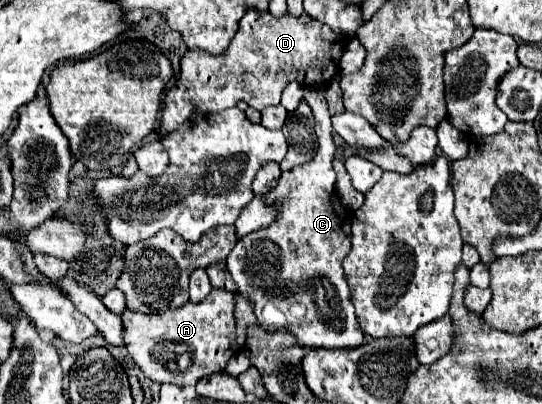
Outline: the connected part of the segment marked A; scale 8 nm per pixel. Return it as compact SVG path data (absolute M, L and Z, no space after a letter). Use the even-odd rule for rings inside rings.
M212 290L198 304L186 302L162 314L140 314L126 308L122 312L122 324L128 354L150 380L160 384L196 386L204 376L224 372L224 366L238 350L234 294L224 290Z

